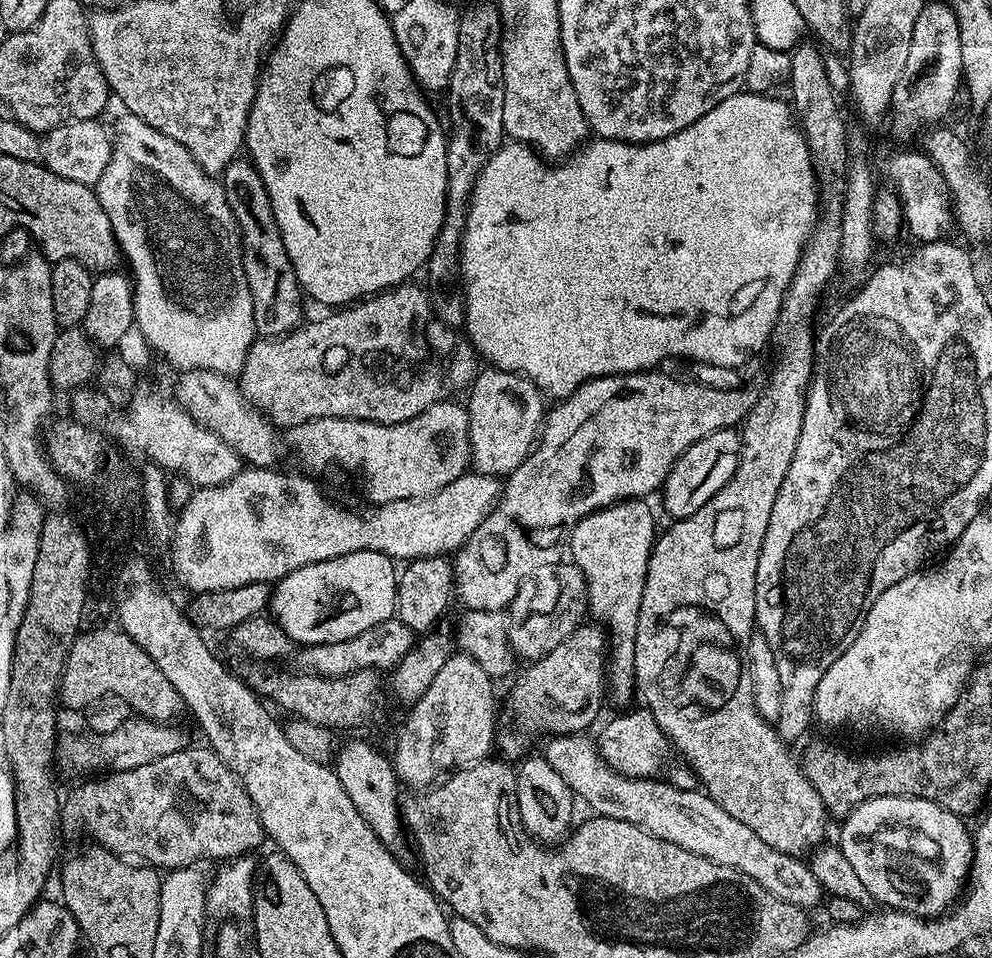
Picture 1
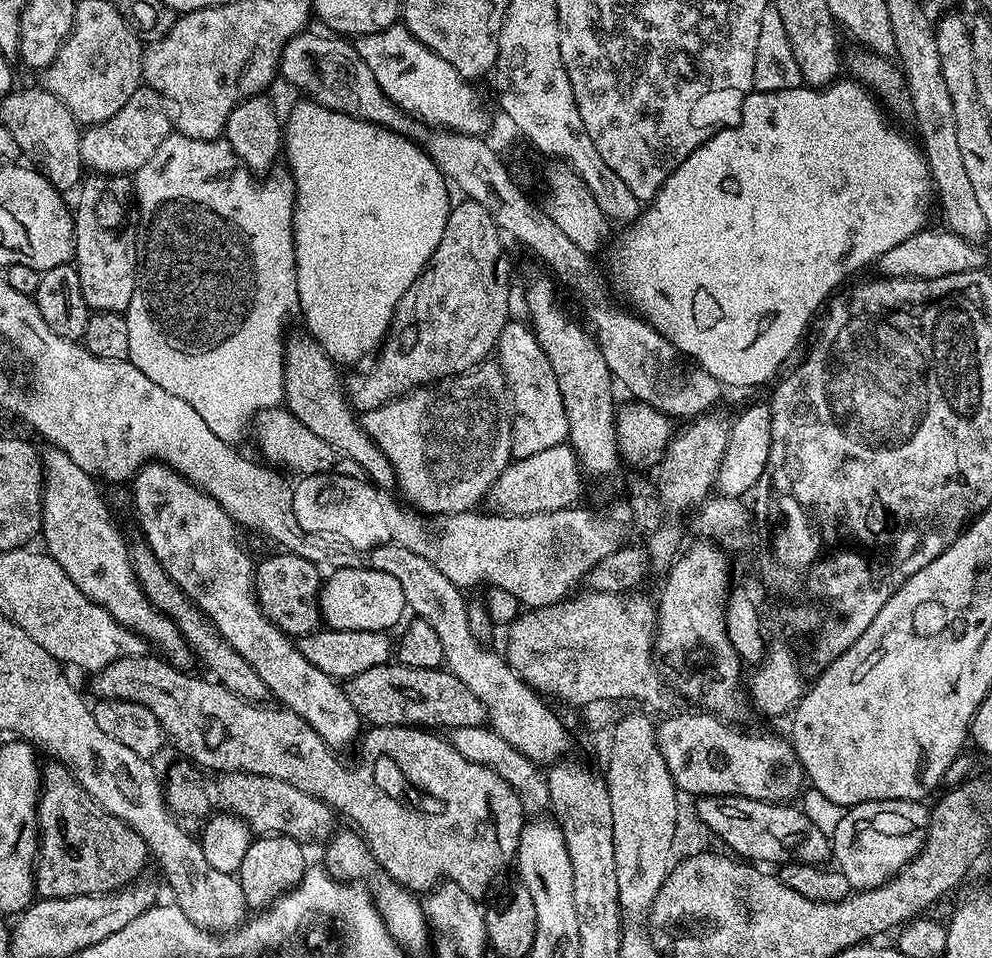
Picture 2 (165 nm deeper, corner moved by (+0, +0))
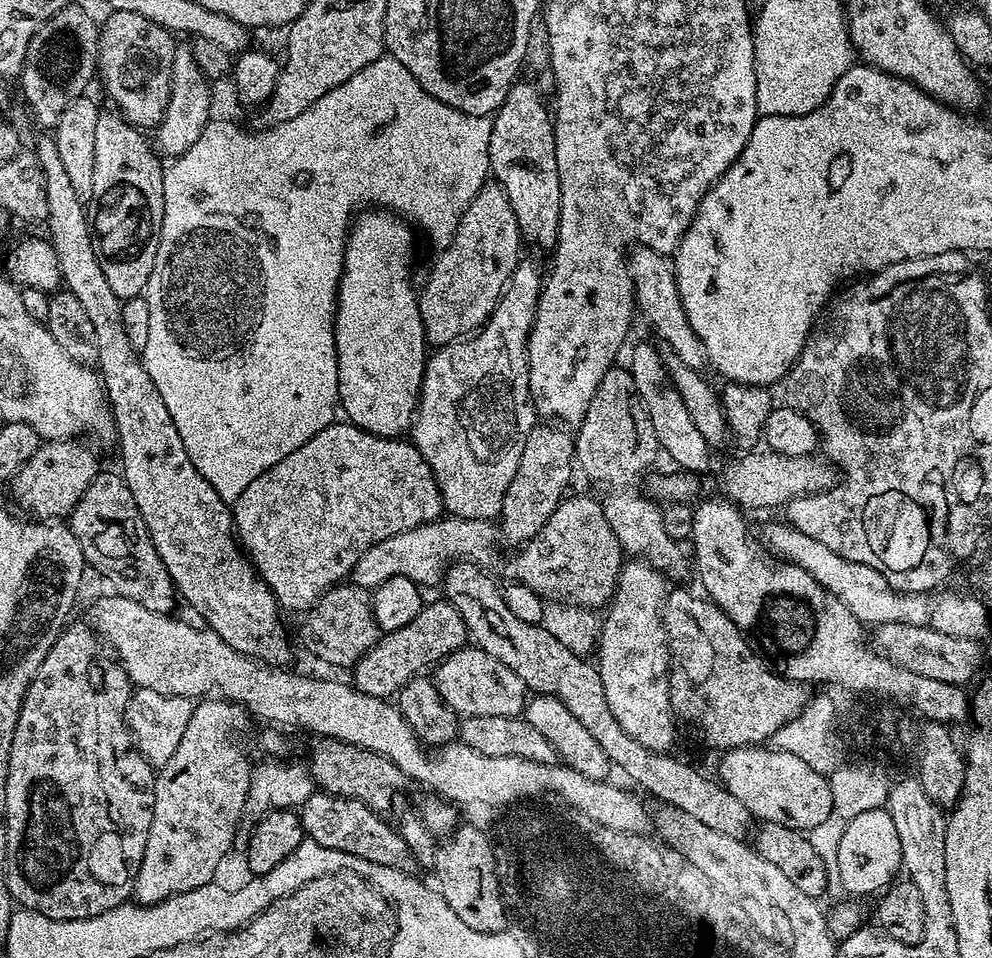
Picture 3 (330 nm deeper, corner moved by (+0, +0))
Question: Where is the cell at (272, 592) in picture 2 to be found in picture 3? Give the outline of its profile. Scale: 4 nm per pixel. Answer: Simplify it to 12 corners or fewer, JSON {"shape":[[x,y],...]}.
{"shape":[[341,582],[301,619],[324,664],[351,669],[382,635],[369,589]]}

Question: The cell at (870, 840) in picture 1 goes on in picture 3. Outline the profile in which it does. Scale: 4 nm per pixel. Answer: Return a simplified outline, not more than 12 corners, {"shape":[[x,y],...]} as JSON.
{"shape":[[887,807],[850,818],[838,845],[840,887],[879,893],[901,871]]}

